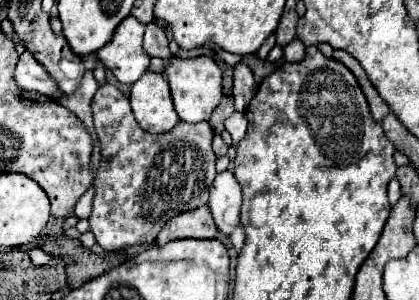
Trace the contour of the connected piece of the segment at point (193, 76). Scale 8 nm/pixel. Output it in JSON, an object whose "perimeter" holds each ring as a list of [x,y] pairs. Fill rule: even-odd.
{"perimeter":[[[200,56],[200,58],[172,58],[172,60],[164,60],[166,70],[164,76],[170,84],[172,90],[172,100],[174,100],[174,108],[180,116],[180,120],[186,122],[202,122],[202,120],[210,120],[212,112],[216,110],[216,106],[220,104],[224,92],[222,92],[222,70],[220,66],[208,58],[208,56]]]}

